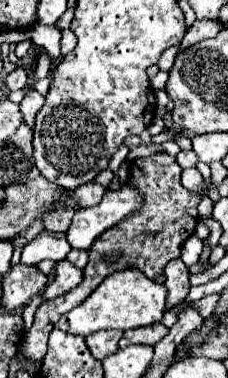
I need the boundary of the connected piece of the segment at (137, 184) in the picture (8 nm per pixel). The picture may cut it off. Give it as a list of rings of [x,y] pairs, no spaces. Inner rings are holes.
[[[156,154],[156,156],[134,160],[128,168],[128,186],[140,190],[140,194],[144,198],[142,208],[138,212],[132,212],[128,218],[124,218],[114,228],[110,228],[106,234],[98,236],[98,240],[94,240],[94,244],[88,250],[90,260],[84,268],[84,278],[74,290],[66,292],[64,296],[44,302],[36,310],[34,324],[22,344],[22,348],[24,348],[22,356],[26,356],[28,360],[42,362],[42,356],[46,354],[48,334],[52,332],[54,322],[62,314],[70,312],[74,306],[82,304],[106,276],[110,276],[118,270],[124,270],[126,266],[136,266],[148,278],[156,278],[158,274],[164,272],[164,268],[170,260],[180,256],[182,242],[194,234],[196,224],[198,224],[196,208],[198,208],[198,202],[202,200],[202,196],[186,190],[180,184],[180,166],[174,156]],[[118,254],[120,254],[120,258],[118,258]]]

